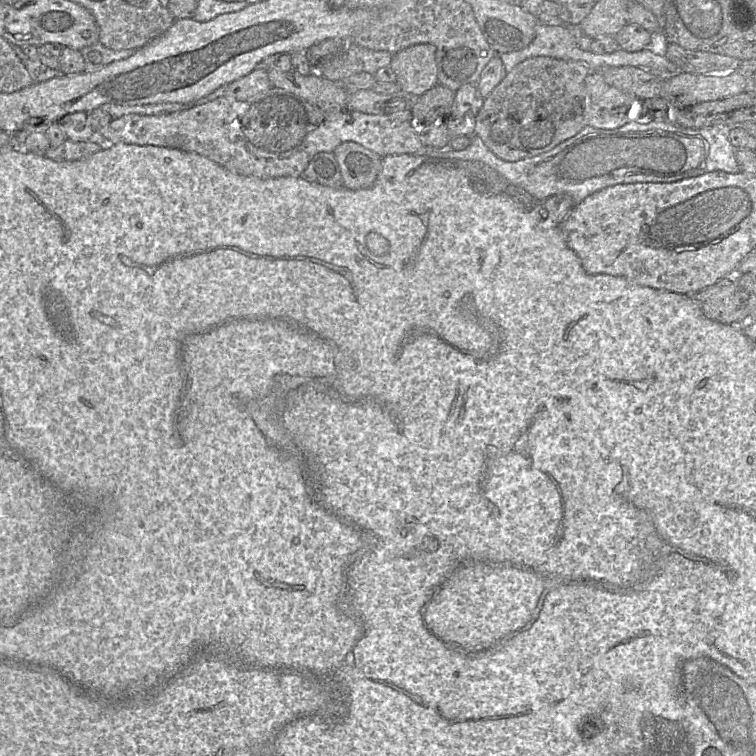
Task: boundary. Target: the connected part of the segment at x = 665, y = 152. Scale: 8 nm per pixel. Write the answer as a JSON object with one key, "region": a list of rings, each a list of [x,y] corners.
{"region":[[[632,122],[611,130],[585,126],[574,137],[552,150],[516,162],[497,157],[474,134],[471,144],[464,150],[423,147],[412,155],[480,161],[494,169],[508,184],[522,188],[538,200],[568,194],[576,205],[595,192],[618,184],[668,184],[713,171],[739,173],[741,169],[736,161],[736,148],[729,140],[729,130],[723,123],[686,128],[669,122]]]}

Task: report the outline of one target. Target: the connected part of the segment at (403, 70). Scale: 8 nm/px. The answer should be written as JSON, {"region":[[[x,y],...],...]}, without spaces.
{"region":[[[415,44],[393,55],[389,66],[404,95],[419,97],[438,84],[436,50],[433,44]]]}

